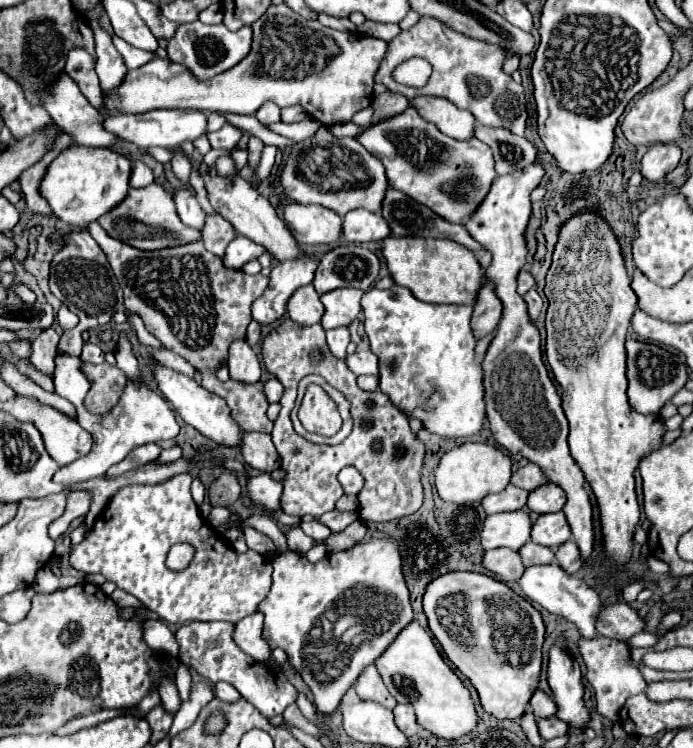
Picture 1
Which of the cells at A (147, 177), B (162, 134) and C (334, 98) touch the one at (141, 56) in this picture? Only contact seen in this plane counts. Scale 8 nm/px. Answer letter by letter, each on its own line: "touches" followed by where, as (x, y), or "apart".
A: apart
B: apart
C: touches (143, 64)

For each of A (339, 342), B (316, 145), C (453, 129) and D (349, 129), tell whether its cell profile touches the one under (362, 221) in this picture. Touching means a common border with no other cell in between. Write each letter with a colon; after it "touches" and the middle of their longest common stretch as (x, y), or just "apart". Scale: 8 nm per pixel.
A: apart
B: touches (362, 208)
C: apart
D: apart

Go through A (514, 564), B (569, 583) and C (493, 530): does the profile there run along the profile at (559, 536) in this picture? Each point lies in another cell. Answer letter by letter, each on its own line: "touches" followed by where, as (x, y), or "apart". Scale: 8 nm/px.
A: apart
B: apart
C: touches (530, 531)

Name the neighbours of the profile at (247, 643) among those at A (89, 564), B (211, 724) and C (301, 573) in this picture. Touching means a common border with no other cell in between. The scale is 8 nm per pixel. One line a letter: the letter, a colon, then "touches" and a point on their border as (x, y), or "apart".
A: touches (246, 617)
B: apart
C: touches (261, 630)

